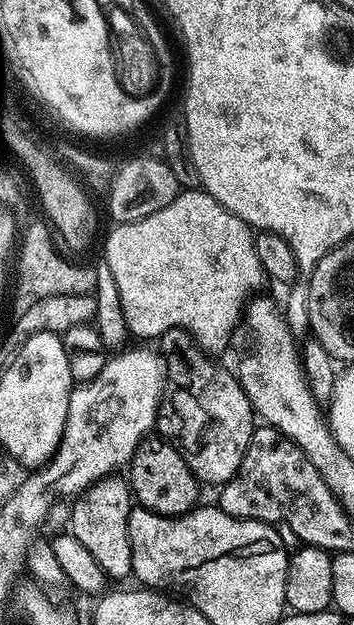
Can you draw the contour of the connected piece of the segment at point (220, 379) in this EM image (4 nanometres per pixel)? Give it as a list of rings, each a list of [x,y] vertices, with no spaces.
[[[171,329],[158,338],[158,352],[164,358],[164,395],[156,412],[155,432],[182,455],[186,467],[195,475],[197,482],[205,486],[222,487],[238,471],[246,455],[246,447],[252,438],[254,410],[246,391],[235,372],[227,373],[215,365],[213,358],[193,342],[184,329]]]

